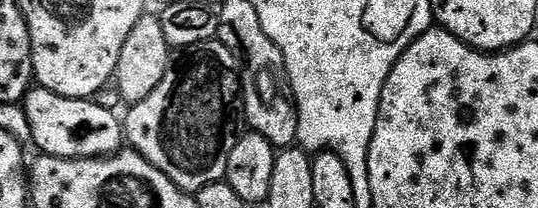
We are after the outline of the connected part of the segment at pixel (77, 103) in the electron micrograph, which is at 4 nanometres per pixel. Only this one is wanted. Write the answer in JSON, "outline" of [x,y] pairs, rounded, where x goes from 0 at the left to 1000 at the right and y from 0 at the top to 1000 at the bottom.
{"outline":[[[76,423],[48,438],[45,524],[58,601],[61,697],[106,760],[203,760],[230,702],[230,606],[197,510],[165,471],[121,471]]]}

